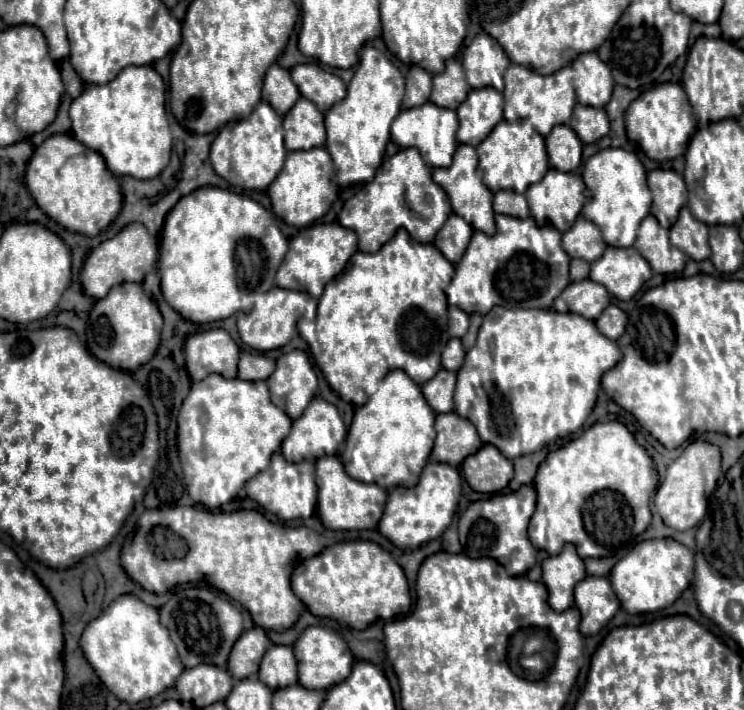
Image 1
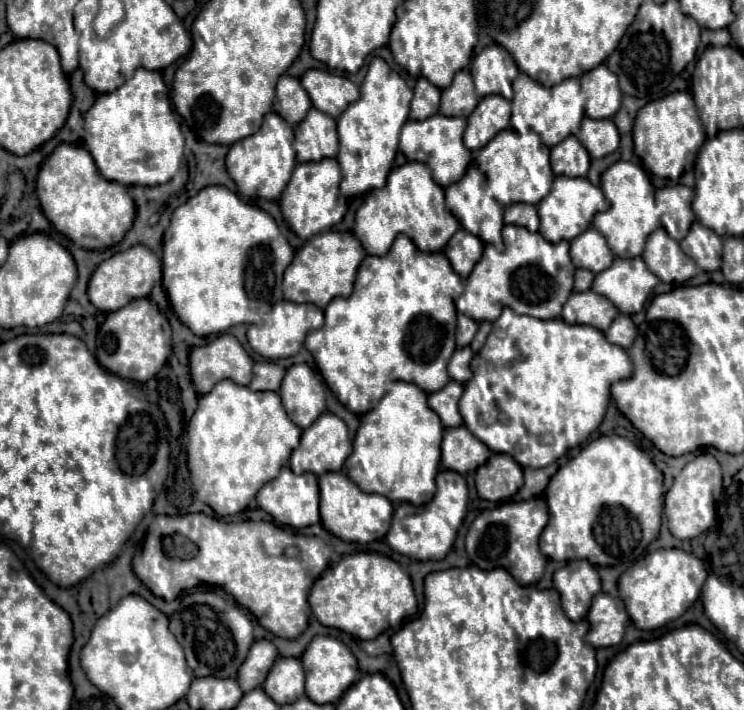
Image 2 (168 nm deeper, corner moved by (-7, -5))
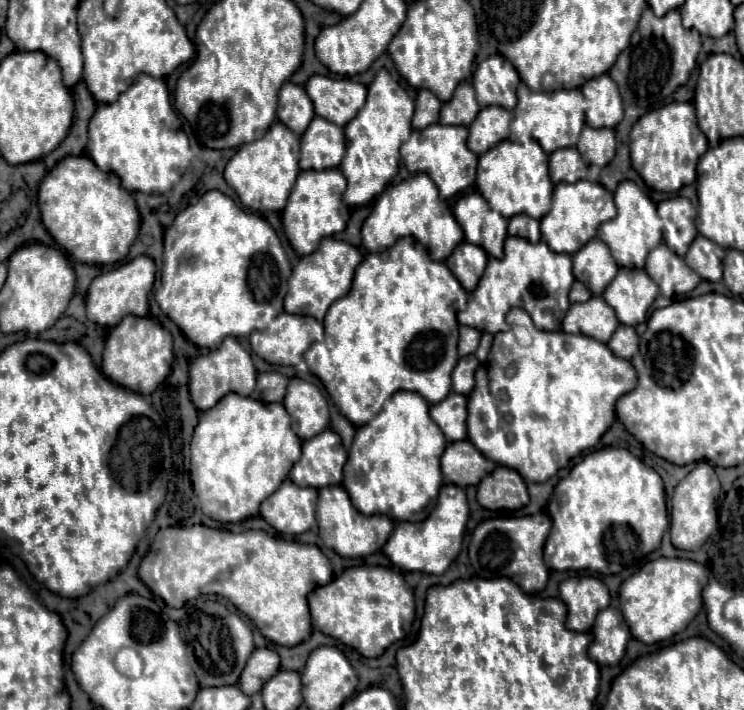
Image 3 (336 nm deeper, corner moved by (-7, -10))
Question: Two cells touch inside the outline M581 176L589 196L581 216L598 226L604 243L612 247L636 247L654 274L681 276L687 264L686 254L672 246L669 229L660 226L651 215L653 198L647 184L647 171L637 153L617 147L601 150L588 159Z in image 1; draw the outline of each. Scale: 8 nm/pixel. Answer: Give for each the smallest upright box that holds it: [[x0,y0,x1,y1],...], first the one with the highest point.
[[581,147,653,247],[633,215,687,276]]

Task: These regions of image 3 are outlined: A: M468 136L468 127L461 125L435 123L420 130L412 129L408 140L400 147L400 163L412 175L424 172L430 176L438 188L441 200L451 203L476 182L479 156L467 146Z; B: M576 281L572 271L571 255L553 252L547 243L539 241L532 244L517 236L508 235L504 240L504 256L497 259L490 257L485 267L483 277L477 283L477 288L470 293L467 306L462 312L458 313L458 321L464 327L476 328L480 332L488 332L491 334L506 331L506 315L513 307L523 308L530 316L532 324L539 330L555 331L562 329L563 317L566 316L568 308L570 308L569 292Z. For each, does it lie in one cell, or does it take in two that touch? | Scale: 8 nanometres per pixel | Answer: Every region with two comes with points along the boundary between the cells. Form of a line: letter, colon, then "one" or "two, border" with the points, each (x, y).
A: one
B: one

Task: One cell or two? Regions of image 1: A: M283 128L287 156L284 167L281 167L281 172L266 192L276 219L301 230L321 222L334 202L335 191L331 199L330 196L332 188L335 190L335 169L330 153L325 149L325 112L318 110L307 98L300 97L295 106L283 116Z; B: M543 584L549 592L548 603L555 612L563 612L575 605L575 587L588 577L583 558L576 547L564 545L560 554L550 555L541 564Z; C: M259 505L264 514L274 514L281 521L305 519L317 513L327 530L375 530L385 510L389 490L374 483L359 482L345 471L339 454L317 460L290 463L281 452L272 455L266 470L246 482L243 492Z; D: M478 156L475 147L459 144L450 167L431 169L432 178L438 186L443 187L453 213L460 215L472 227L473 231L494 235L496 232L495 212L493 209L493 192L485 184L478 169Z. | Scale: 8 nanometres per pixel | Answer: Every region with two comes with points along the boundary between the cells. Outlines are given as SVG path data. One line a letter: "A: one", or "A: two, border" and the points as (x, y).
A: two, border (324, 147), (312, 146), (309, 149), (287, 152)
B: one
C: two, border (314, 462), (316, 487), (316, 512)
D: one

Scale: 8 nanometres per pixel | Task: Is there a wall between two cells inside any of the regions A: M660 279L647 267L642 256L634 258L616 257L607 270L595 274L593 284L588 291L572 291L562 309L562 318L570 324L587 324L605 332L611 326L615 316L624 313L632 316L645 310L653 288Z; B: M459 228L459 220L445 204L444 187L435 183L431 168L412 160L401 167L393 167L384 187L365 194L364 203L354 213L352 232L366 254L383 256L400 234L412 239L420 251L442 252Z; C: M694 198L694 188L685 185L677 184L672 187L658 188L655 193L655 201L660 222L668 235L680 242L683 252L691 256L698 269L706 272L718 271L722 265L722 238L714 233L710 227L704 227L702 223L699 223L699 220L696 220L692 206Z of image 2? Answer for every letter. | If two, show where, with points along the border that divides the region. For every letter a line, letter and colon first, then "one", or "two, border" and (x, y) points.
A: two, border (590, 289), (605, 295), (620, 312)
B: one
C: two, border (696, 220), (690, 225), (681, 241)

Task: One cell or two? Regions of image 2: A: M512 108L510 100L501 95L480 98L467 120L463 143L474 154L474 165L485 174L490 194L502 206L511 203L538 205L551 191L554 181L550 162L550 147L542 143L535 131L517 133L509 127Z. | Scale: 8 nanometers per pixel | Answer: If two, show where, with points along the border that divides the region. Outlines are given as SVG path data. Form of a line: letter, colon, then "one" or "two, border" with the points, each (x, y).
A: two, border (506, 128), (498, 132), (473, 153)

